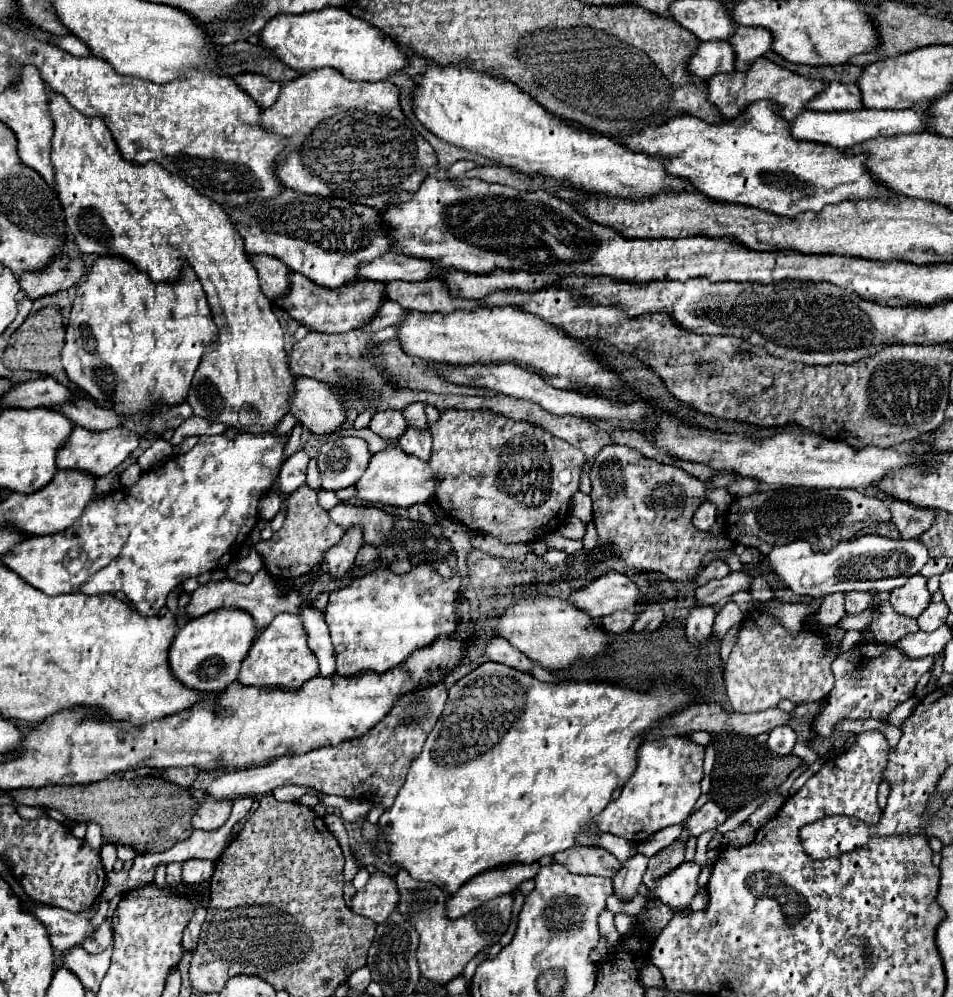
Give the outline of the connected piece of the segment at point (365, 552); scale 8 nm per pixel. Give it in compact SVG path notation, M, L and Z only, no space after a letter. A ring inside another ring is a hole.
M366 544L360 552L358 552L358 556L356 556L356 564L364 564L364 562L372 562L372 560L376 560L378 558L378 552L376 552L376 548L372 548L372 544Z

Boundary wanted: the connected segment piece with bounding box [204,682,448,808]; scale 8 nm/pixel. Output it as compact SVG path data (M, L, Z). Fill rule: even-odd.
M444 682L418 688L410 696L402 696L394 704L392 712L380 724L376 724L370 732L366 732L366 736L360 736L360 738L354 738L336 746L310 750L294 758L282 756L264 766L252 766L246 770L226 772L218 776L216 780L212 780L210 786L204 790L204 794L212 796L214 800L236 800L244 796L256 798L258 794L264 796L278 786L296 784L296 786L310 788L316 794L336 794L336 796L356 794L356 798L390 808L394 804L398 790L402 788L406 780L412 760L420 754L420 748L426 742L428 730L432 730L438 720L446 704L446 696L448 696L448 690Z

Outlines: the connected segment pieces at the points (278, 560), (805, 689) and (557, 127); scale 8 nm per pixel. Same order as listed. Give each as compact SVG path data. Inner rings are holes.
M306 484L296 490L290 500L288 500L288 510L286 510L286 520L278 532L272 534L270 540L258 542L254 548L262 556L264 566L268 574L274 580L290 580L298 578L306 572L310 572L320 560L324 558L326 550L330 550L334 544L338 544L344 536L344 528L334 524L328 516L328 512L318 504L316 492L308 488Z
M764 608L752 610L752 614L744 616L738 642L724 666L724 684L732 710L738 714L750 714L776 708L784 698L792 700L794 704L810 704L814 700L826 698L834 688L832 662L842 652L848 652L860 644L861 636L859 631L847 631L842 644L828 650L820 634L810 630L790 632Z
M430 66L416 84L416 94L412 96L412 110L416 118L438 138L480 154L492 162L508 168L516 168L528 174L548 174L558 180L570 180L574 186L594 192L594 194L614 194L620 198L642 198L654 196L662 190L688 190L686 180L670 180L664 172L664 162L660 158L650 158L644 154L628 152L622 144L608 136L600 136L588 130L578 130L562 122L556 114L540 108L536 100L520 92L512 82L502 80L502 76L490 76L484 72L470 70L466 66Z

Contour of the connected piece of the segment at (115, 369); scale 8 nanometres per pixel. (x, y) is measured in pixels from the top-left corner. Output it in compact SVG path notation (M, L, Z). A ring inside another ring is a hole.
M102 256L102 258L98 258L88 268L88 274L84 276L84 280L78 286L78 292L76 292L76 298L74 298L74 304L72 304L72 312L70 312L70 320L66 324L66 344L62 348L62 366L64 366L66 376L68 376L70 382L74 382L76 386L80 386L90 398L94 398L98 402L112 402L114 412L120 414L120 416L124 416L124 418L140 420L142 416L150 414L152 408L156 410L158 406L178 406L178 404L186 402L188 390L190 390L190 384L192 384L192 376L194 376L194 372L200 366L204 350L210 344L214 344L216 338L218 338L218 332L216 332L218 328L216 328L216 324L212 320L212 314L210 314L210 308L206 304L206 296L204 296L204 290L202 290L200 282L196 280L192 268L186 266L182 272L184 272L184 276L178 282L174 282L174 284L154 284L154 282L148 280L148 274L136 270L126 260L112 258L112 256Z

